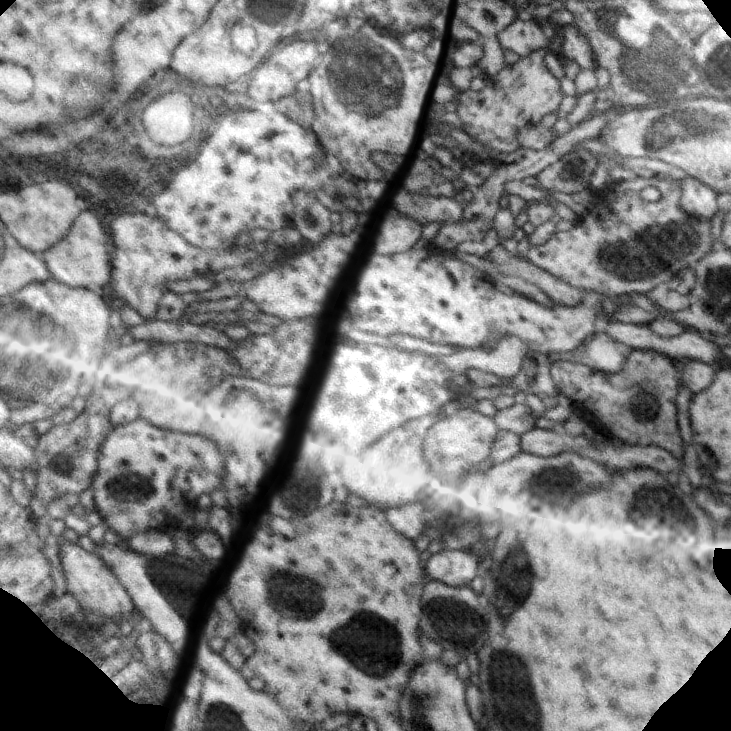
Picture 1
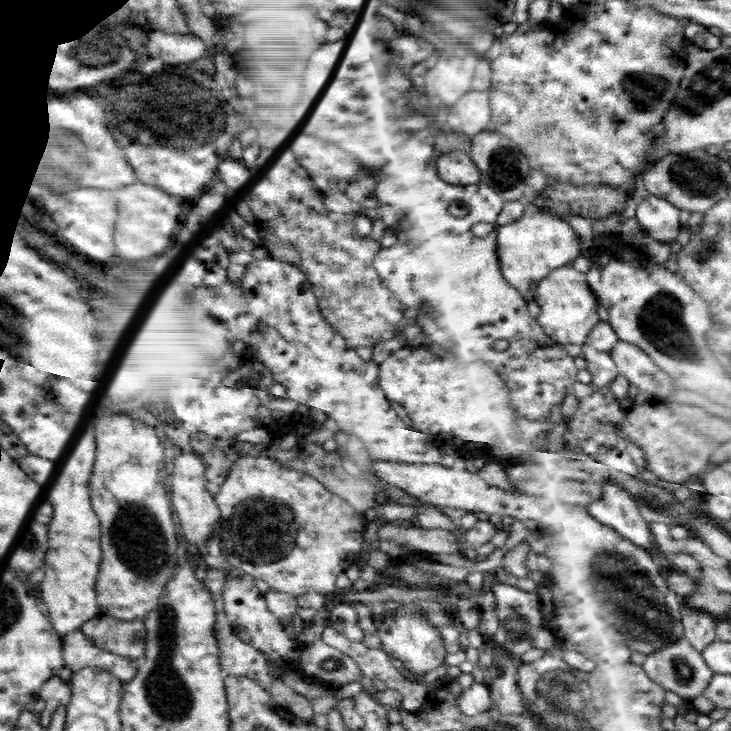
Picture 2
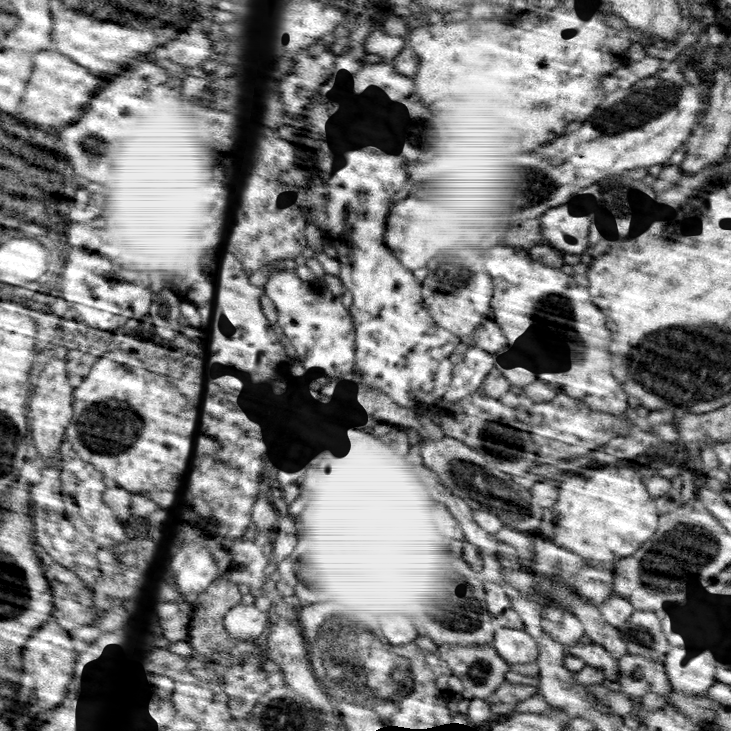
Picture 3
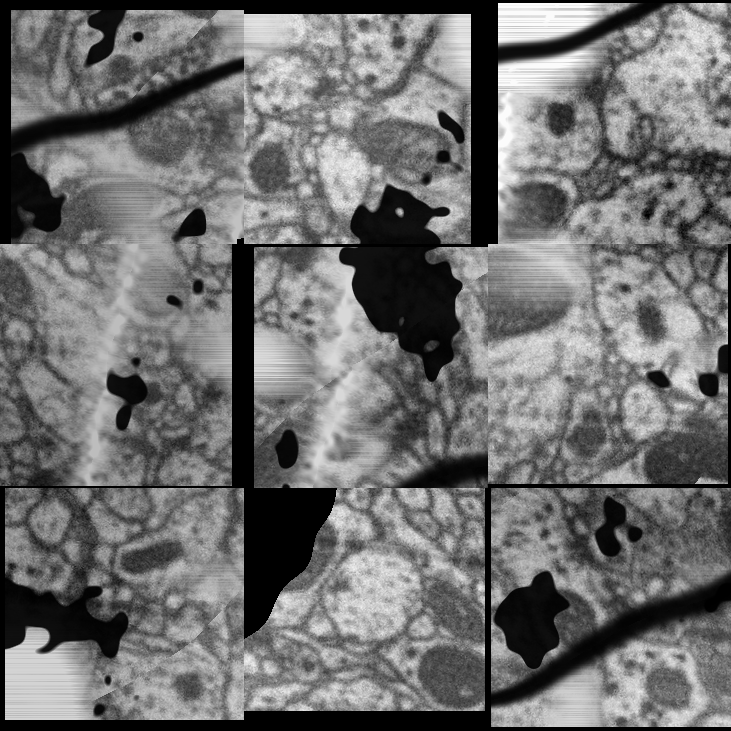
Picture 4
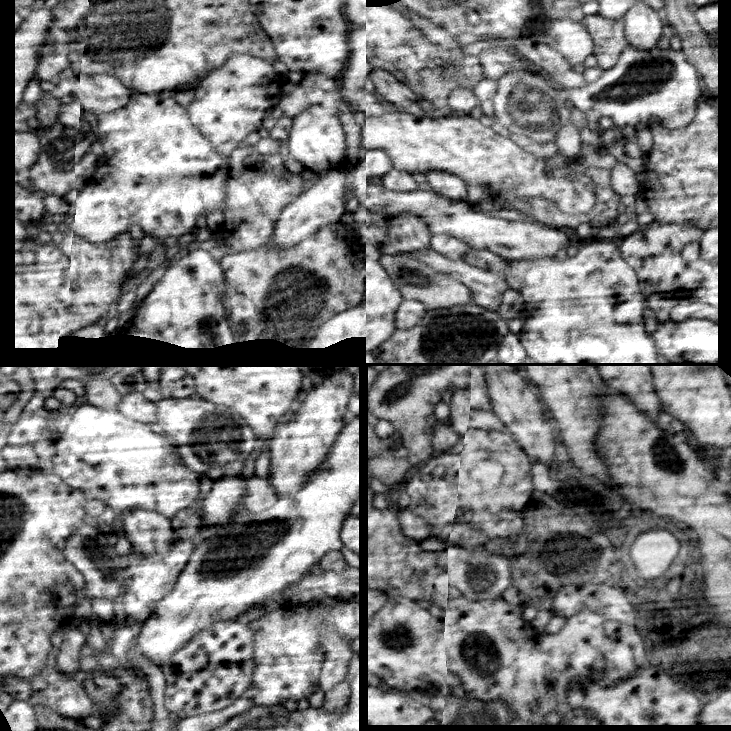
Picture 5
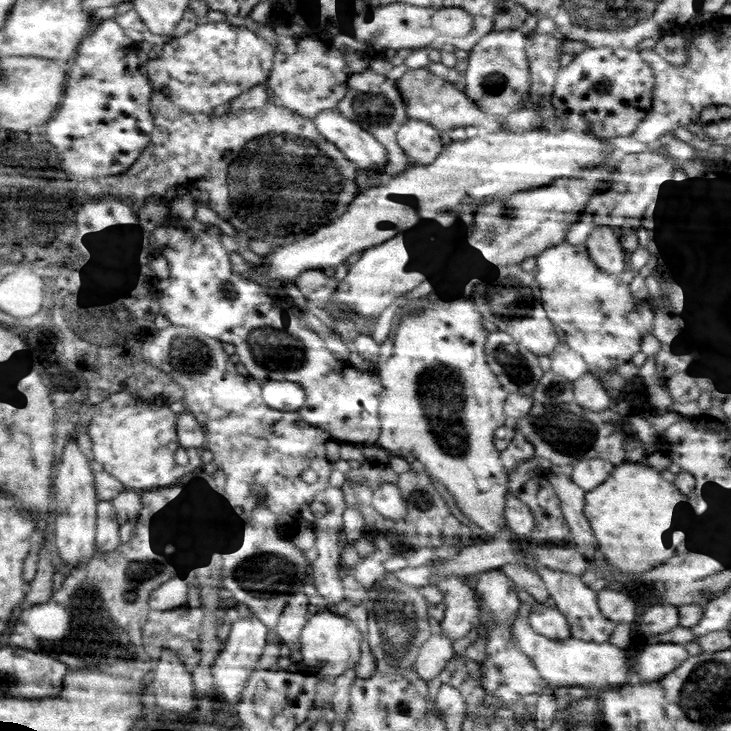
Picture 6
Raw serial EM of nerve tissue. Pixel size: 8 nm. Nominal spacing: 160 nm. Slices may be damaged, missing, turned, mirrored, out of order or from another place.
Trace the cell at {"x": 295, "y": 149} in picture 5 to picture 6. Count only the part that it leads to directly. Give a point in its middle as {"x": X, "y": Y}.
{"x": 162, "y": 7}

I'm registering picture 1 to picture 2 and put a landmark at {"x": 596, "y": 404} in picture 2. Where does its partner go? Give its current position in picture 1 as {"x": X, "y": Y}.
{"x": 555, "y": 383}

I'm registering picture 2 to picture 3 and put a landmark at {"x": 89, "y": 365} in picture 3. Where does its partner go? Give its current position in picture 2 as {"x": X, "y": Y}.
{"x": 222, "y": 476}

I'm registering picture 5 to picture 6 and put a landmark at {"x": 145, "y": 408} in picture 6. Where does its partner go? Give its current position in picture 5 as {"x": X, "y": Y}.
{"x": 489, "y": 499}

